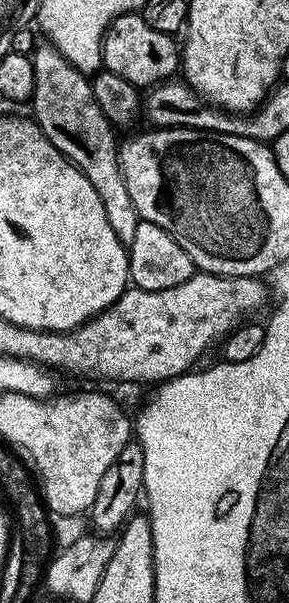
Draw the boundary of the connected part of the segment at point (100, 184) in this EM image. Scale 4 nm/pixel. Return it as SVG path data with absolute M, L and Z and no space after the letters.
M51 44L37 45L30 57L34 64L34 92L30 103L34 120L50 144L94 184L94 192L98 192L98 200L102 200L102 209L106 211L106 220L110 220L110 228L114 228L114 236L122 243L131 244L142 220L134 208L134 200L130 200L130 192L126 192L126 180L122 180L116 155L117 131L102 108L98 108L89 75L78 72Z

